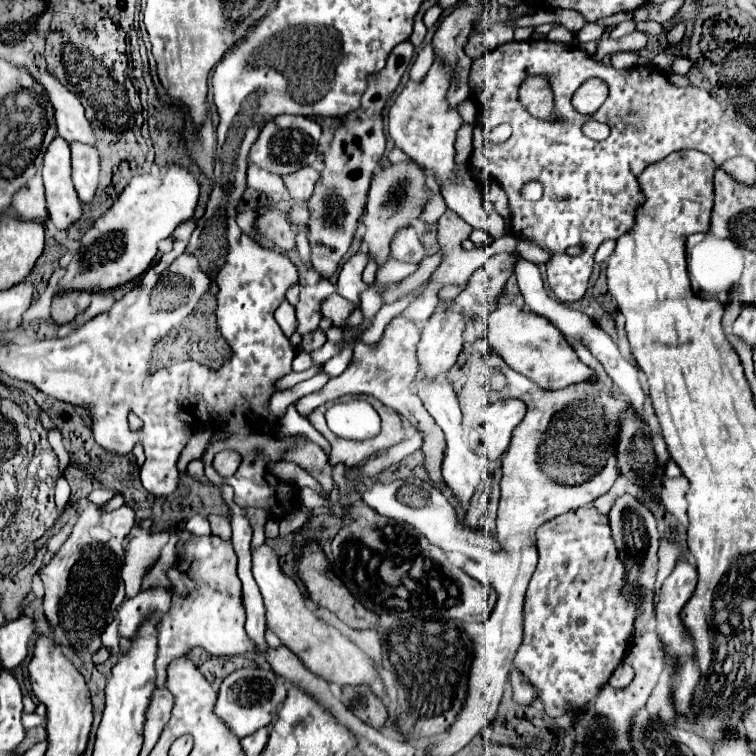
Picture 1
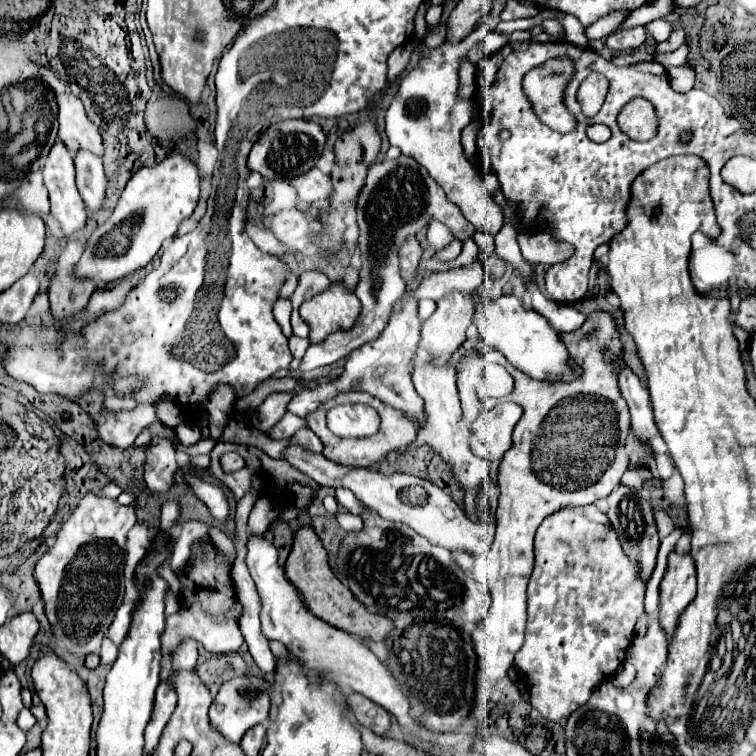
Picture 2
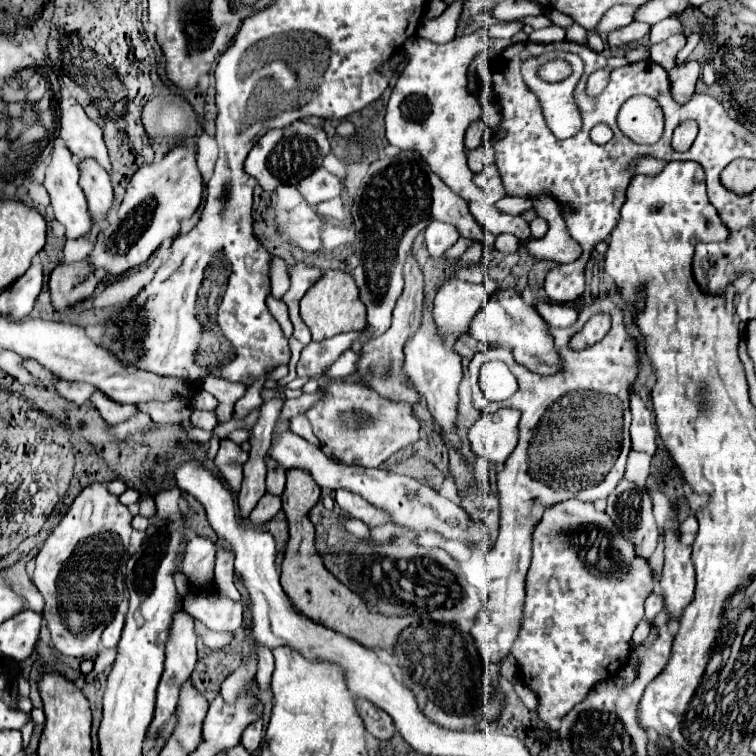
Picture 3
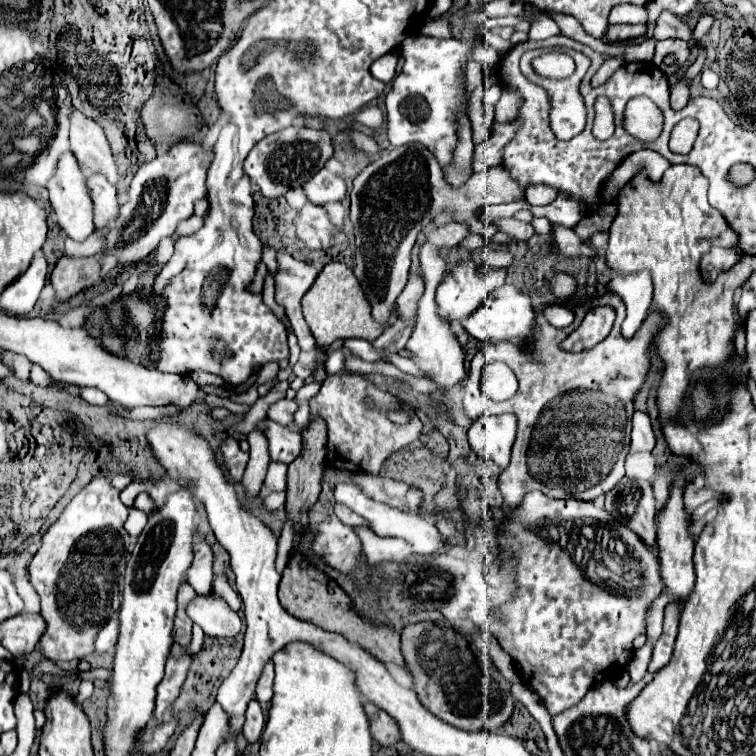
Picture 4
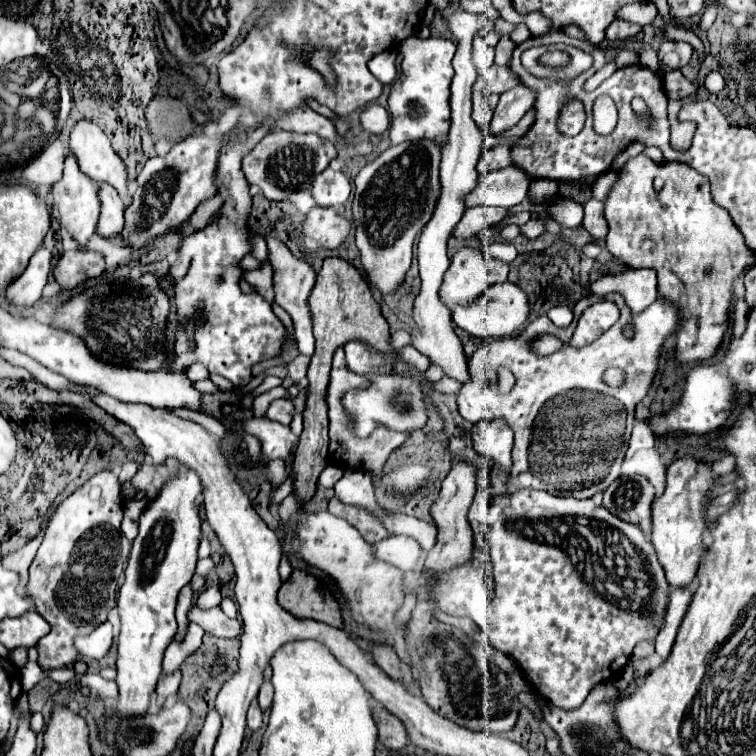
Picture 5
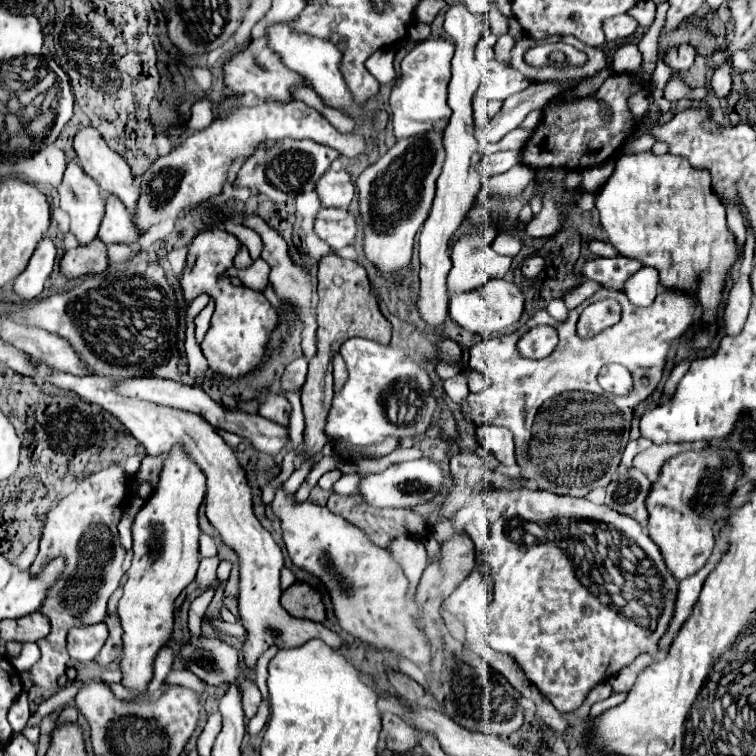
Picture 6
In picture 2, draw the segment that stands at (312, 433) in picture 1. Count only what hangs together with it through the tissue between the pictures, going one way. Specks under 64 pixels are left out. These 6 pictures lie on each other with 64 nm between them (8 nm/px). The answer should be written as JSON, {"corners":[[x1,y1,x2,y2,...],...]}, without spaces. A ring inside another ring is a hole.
{"corners":[[286,412,284,416,282,416,282,420,270,430,270,438,290,438,290,436,294,436,294,432,296,430,300,430,300,428,306,428,308,424,306,424,306,420,304,418,298,418,296,414,292,414,292,412]]}

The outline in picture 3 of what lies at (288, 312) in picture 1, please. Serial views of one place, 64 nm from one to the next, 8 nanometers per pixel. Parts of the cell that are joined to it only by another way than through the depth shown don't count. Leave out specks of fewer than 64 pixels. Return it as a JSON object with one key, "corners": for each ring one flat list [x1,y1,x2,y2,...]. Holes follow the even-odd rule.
{"corners":[[268,298,268,308,272,312,272,316,278,320,278,324,284,330,284,336,290,338,292,336,292,322,288,318,288,306,284,302,278,302,276,298]]}

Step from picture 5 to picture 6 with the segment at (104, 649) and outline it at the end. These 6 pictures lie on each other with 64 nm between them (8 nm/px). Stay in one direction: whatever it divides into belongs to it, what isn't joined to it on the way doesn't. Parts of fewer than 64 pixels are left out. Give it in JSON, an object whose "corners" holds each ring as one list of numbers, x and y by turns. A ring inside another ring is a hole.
{"corners":[[104,622,86,628,72,628,68,634,70,658,76,662,94,660,100,648,104,646,106,638,108,638,108,626]]}

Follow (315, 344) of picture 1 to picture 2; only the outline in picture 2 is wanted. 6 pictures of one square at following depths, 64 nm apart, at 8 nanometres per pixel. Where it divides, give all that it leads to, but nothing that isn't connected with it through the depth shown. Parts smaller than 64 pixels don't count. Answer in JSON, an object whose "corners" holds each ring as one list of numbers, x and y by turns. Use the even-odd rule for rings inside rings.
{"corners":[[332,284,326,292,304,302,300,314,310,324,310,344,318,344,328,334,354,326,360,316,360,300,342,284]]}

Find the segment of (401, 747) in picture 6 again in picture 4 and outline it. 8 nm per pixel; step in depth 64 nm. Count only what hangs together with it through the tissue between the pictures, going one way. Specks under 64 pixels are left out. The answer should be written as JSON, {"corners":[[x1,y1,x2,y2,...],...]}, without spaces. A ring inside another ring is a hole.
{"corners":[[364,702,364,712,368,716,370,734,374,740,378,740,382,746,392,746,400,740,400,730,392,716,388,716,384,710,380,710,372,702]]}

